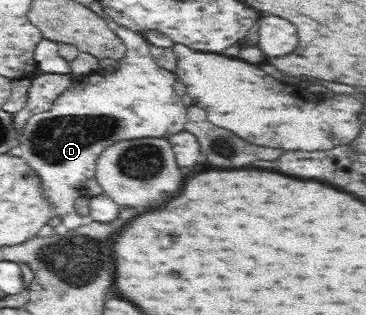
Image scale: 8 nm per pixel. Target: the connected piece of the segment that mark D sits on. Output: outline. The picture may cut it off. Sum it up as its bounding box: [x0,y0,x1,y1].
[18,24,187,230]

